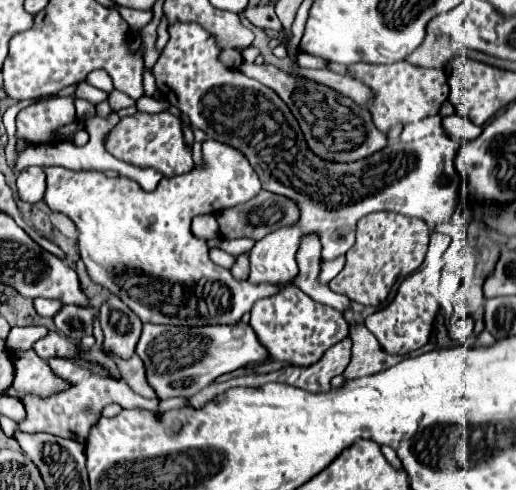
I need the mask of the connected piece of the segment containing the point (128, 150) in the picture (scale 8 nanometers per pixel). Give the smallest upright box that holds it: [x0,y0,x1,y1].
[104,112,194,176]

